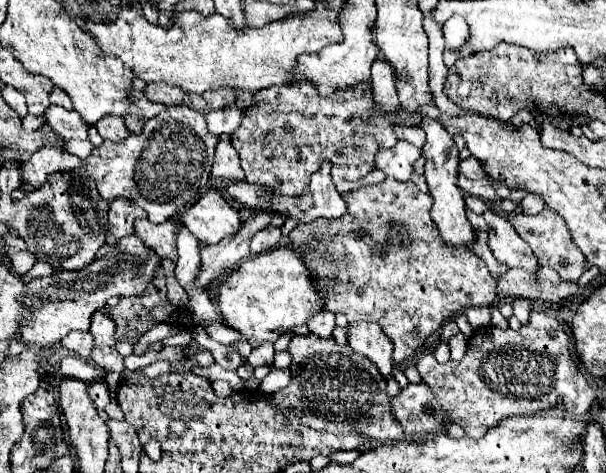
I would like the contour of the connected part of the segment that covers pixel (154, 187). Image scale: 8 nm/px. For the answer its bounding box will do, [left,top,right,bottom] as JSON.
[65,106,219,222]

